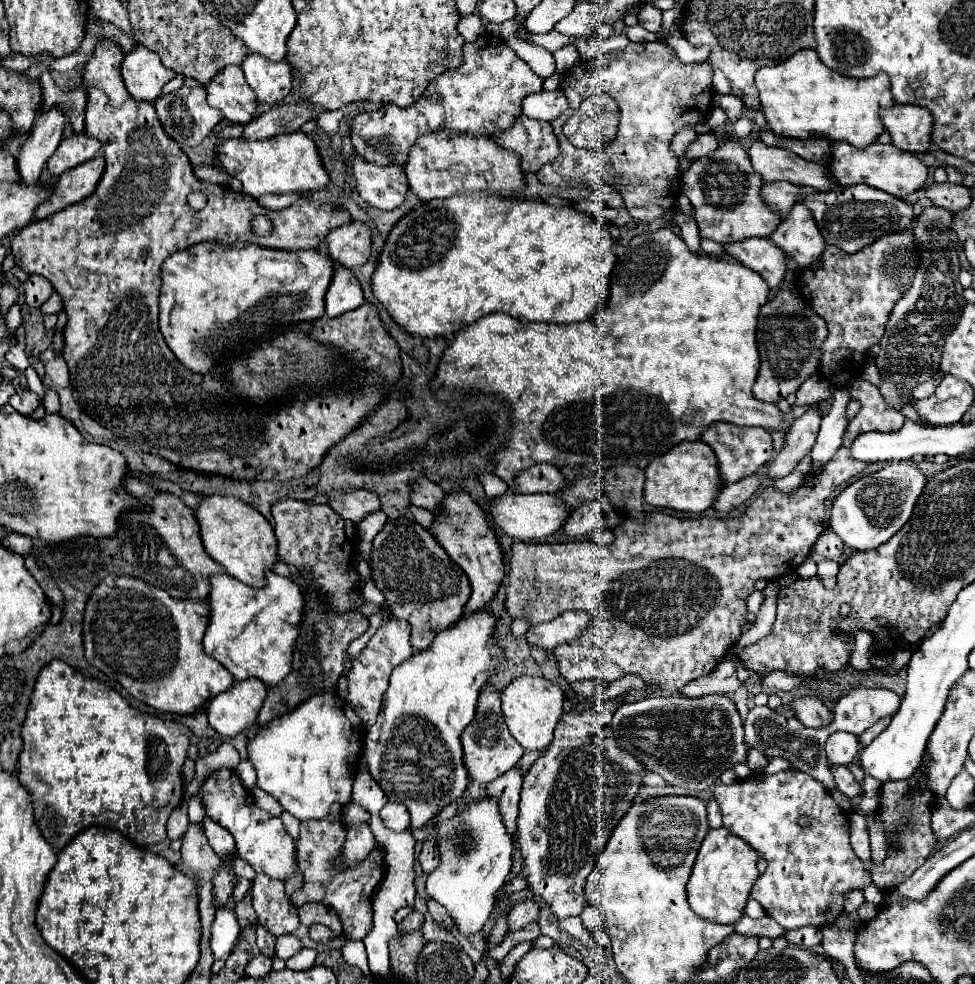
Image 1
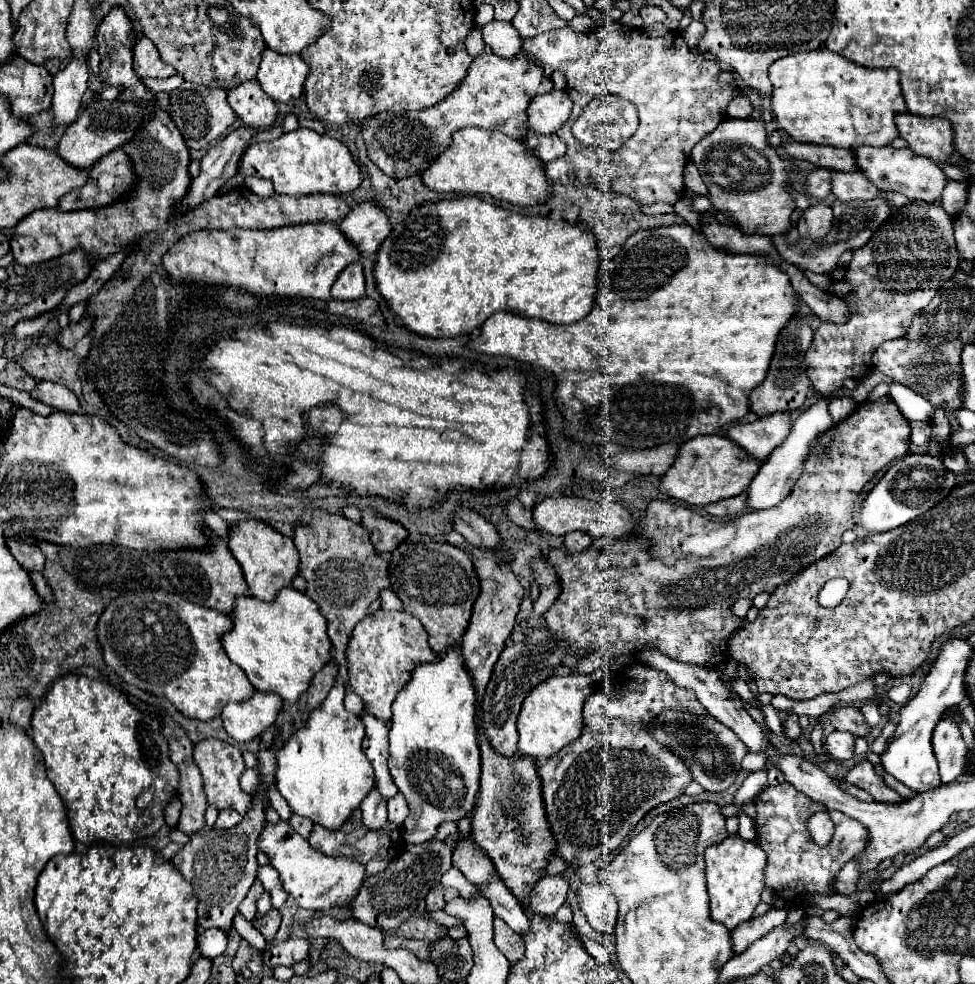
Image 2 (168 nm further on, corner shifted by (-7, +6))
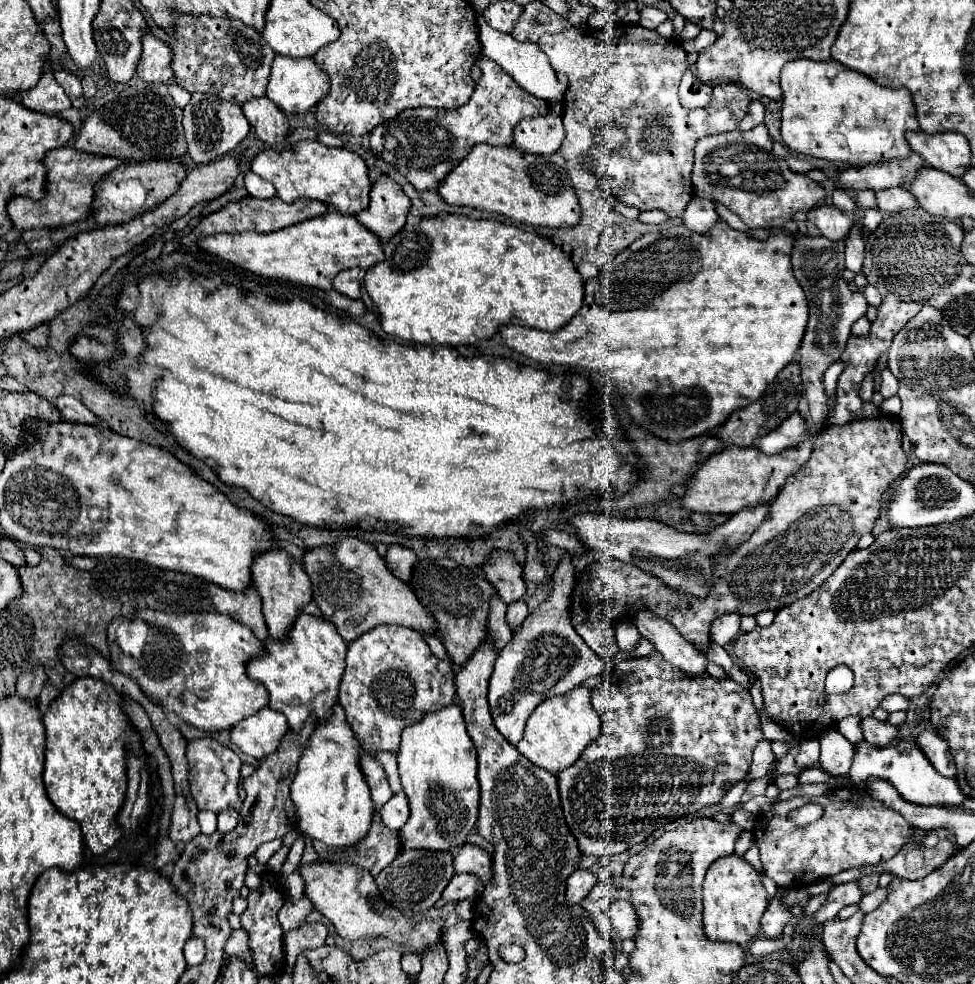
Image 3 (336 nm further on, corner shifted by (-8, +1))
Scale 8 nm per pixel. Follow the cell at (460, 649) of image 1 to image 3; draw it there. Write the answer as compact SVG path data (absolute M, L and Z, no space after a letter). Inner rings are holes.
M453 701L443 709L425 713L419 723L405 727L401 731L397 765L403 793L411 807L411 817L399 831L403 849L457 853L475 827L479 811L477 751L465 731L461 705Z

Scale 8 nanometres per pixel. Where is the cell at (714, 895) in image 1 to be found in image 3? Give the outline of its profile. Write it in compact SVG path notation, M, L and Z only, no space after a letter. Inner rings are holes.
M737 853L719 857L707 871L705 883L703 883L703 931L709 939L713 941L733 941L739 945L749 943L751 939L757 937L759 933L759 919L767 907L767 893L765 887L761 885L761 873L749 865L743 857Z

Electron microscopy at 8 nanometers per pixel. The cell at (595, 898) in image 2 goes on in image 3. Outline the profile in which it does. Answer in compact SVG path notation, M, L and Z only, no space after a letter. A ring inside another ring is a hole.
M615 901L605 911L611 921L611 929L619 935L619 939L631 939L635 935L635 909L629 901Z

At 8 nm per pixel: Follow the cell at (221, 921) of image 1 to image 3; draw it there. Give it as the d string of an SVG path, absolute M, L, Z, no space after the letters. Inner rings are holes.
M191 937L185 945L185 961L187 965L199 965L205 959L205 943L199 937Z

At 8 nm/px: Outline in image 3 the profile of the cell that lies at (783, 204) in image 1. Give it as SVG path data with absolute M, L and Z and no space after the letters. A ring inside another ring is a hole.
M911 153L905 159L891 159L885 163L865 165L859 169L845 169L837 173L837 187L843 187L845 191L855 189L879 191L887 187L897 187L903 181L909 181L919 167L923 167L923 159Z

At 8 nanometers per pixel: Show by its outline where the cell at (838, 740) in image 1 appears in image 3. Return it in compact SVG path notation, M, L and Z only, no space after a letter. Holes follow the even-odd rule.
M827 729L819 741L821 741L821 757L819 757L821 767L835 777L847 775L853 763L853 753L855 753L853 743L847 741L835 729Z

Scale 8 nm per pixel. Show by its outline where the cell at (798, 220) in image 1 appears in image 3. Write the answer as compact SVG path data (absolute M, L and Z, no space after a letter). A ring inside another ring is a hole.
M823 205L823 207L811 209L809 211L809 221L827 239L843 239L853 225L853 221L833 205Z

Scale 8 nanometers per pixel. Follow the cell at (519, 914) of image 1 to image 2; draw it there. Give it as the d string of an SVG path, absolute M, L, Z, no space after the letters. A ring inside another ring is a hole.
M546 876L534 886L534 890L530 894L530 908L536 914L552 916L566 902L568 890L570 890L570 880L568 878Z

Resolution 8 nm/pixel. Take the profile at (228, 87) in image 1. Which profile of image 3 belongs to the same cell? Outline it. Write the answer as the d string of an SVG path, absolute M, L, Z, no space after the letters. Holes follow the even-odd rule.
M267 97L245 101L241 105L241 111L261 141L269 145L279 145L285 141L289 133L289 121L285 113Z

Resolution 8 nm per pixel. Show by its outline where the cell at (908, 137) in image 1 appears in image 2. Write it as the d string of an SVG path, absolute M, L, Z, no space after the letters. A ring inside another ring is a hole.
M914 114L896 116L900 136L908 142L914 154L946 162L954 154L954 130L944 118L922 118Z

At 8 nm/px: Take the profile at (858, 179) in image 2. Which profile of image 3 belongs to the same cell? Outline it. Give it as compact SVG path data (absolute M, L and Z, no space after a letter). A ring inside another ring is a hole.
M891 187L891 189L883 189L883 191L875 191L875 199L877 199L877 207L883 213L899 213L899 211L917 207L915 199L911 195L907 195L907 191L903 187Z

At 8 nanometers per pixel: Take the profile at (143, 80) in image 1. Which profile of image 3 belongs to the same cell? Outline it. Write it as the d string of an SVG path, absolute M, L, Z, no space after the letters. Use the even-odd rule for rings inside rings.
M147 33L143 37L143 53L137 65L137 75L147 83L167 83L173 77L169 63L171 63L169 45Z

